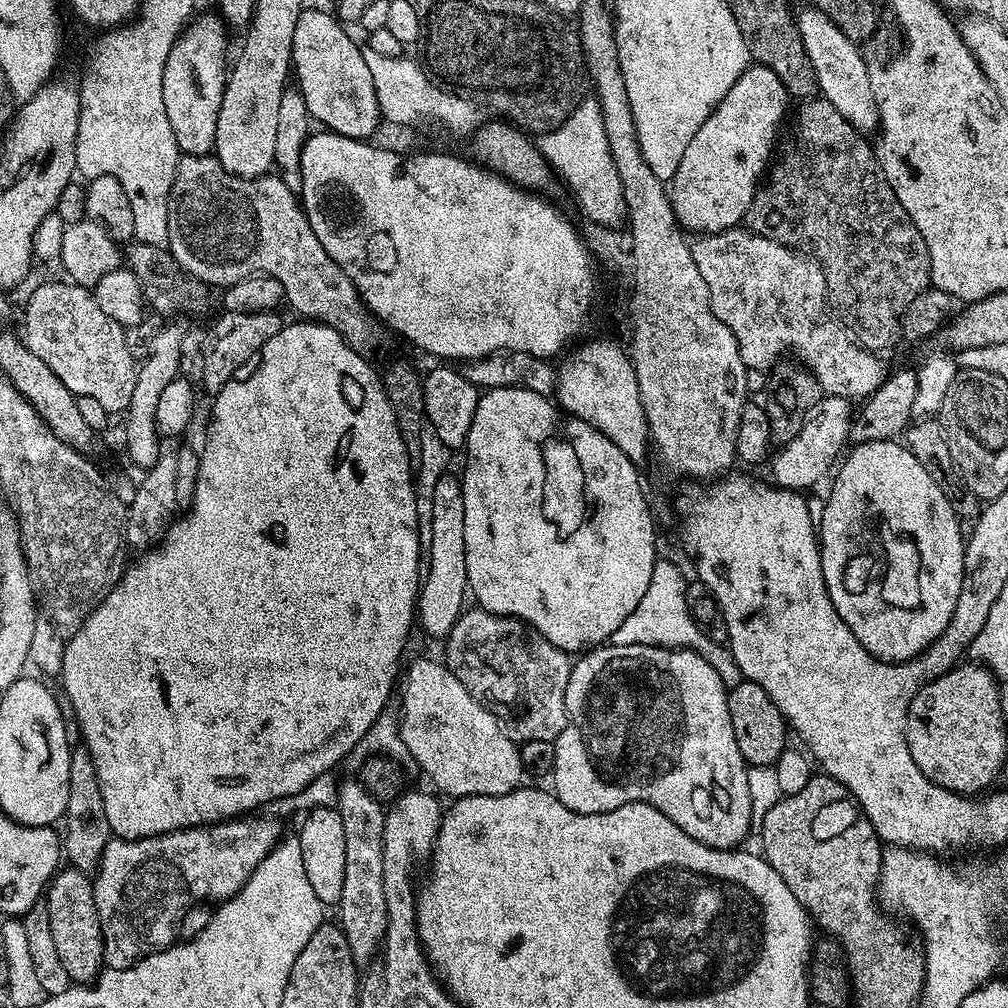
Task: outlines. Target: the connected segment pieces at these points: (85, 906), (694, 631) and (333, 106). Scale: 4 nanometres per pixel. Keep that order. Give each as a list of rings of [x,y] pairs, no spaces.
[[[64,866],[47,883],[42,906],[50,918],[50,934],[58,949],[58,962],[62,962],[73,985],[91,984],[105,967],[104,939],[100,933],[98,910],[94,906],[93,877],[87,871]]]
[[[664,558],[657,559],[650,586],[646,586],[646,594],[642,594],[642,602],[638,602],[634,614],[630,614],[630,618],[626,618],[626,622],[622,622],[618,630],[614,630],[611,643],[618,646],[645,644],[659,648],[690,648],[706,658],[706,662],[710,662],[714,670],[718,670],[718,678],[722,678],[725,689],[738,686],[742,677],[731,652],[725,645],[715,644],[710,638],[706,638],[706,634],[702,634],[702,630],[698,630],[684,600],[685,587],[686,579],[680,573],[679,566]]]
[[[308,6],[300,13],[292,47],[294,82],[317,125],[355,140],[368,140],[382,124],[374,78],[366,67],[364,48],[356,45],[351,31],[328,12]]]

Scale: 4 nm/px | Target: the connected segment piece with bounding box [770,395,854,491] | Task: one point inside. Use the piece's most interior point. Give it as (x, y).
(800, 463)

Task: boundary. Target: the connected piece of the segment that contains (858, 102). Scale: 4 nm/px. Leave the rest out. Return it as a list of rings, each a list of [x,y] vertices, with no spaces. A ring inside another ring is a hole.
[[[815,6],[804,8],[797,14],[796,32],[800,35],[800,44],[804,47],[805,54],[808,55],[808,64],[812,67],[809,69],[811,75],[816,78],[819,95],[828,100],[830,106],[834,106],[834,110],[838,110],[838,114],[842,114],[842,118],[850,122],[850,126],[854,126],[859,132],[865,134],[875,133],[880,126],[880,115],[874,98],[874,90],[870,86],[870,64],[864,61],[863,54],[856,49],[859,48],[857,41],[846,38],[844,31],[822,9]]]

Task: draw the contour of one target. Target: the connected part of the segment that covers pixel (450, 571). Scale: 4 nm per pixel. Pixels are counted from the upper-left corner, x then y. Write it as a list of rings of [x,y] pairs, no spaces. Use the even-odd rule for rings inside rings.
[[[446,474],[438,482],[438,486],[434,486],[433,504],[434,504],[434,520],[431,523],[431,549],[430,549],[430,571],[424,583],[420,588],[418,597],[418,626],[424,630],[428,636],[440,636],[446,638],[450,634],[450,630],[454,626],[454,622],[458,622],[460,613],[465,611],[464,595],[469,595],[468,575],[466,574],[466,502],[462,494],[462,486],[457,477],[452,474]]]

